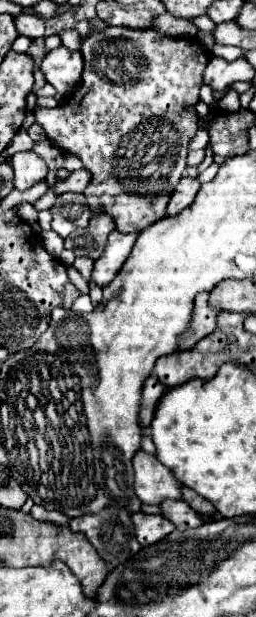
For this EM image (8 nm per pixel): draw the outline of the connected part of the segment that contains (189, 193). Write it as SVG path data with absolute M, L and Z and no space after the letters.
M181 177L179 185L175 187L175 191L169 197L169 205L167 205L167 215L177 215L179 211L183 211L187 205L193 203L195 195L199 191L199 183L191 177Z

